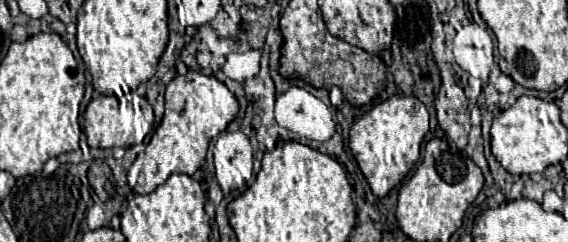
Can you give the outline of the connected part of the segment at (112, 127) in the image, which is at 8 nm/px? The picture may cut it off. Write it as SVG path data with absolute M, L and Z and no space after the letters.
M94 90L92 100L84 112L84 134L88 138L90 148L128 148L132 145L141 144L148 133L153 130L154 112L146 97L140 96L136 90L128 92L124 90L124 96L106 96Z

